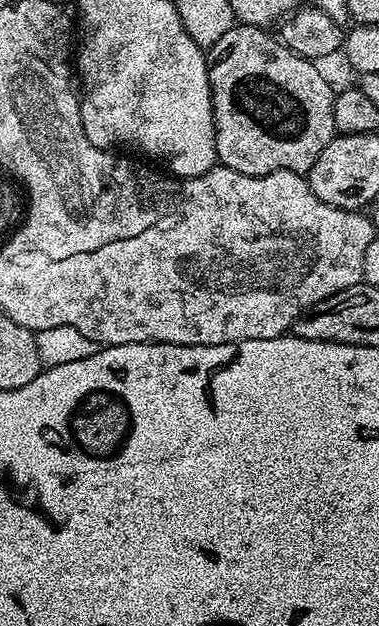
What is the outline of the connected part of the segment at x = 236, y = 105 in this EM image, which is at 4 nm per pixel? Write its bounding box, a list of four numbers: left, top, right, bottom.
[207,22,336,176]

